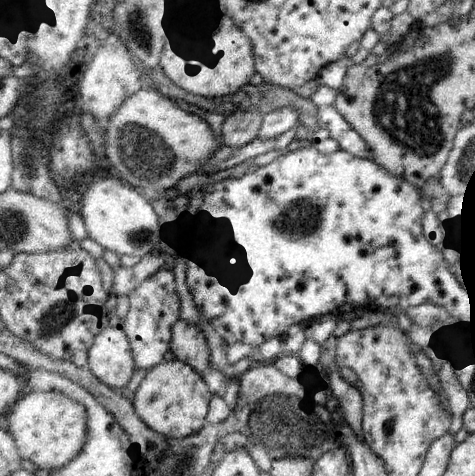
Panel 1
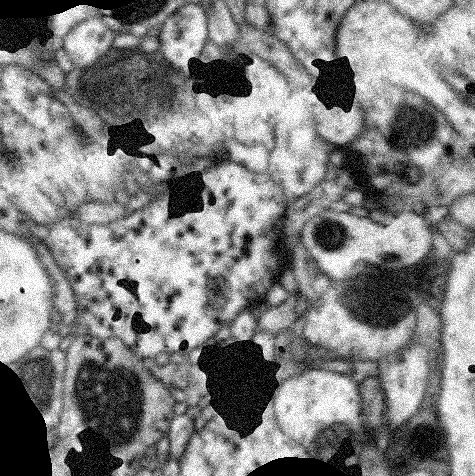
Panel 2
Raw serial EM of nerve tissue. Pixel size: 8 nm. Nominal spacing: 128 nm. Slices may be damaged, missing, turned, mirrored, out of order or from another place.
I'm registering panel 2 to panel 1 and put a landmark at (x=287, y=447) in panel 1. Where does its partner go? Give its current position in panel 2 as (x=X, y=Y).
(x=130, y=68)

